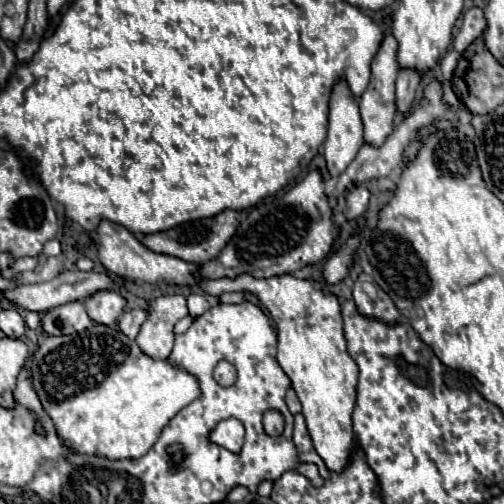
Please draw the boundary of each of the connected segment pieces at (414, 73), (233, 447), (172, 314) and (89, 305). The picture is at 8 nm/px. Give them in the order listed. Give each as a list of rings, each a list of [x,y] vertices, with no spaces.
[[[402,68],[396,80],[396,106],[400,114],[410,112],[414,100],[416,100],[416,90],[422,84],[422,72],[414,68]]]
[[[236,418],[222,420],[210,434],[210,440],[224,446],[226,450],[238,454],[238,450],[242,450],[242,442],[244,442],[244,426]]]
[[[182,294],[156,298],[150,306],[148,320],[142,324],[136,336],[138,348],[150,358],[166,360],[174,344],[172,328],[184,316],[188,316],[188,308]]]
[[[114,288],[98,290],[92,296],[84,298],[82,304],[86,306],[86,312],[96,324],[114,326],[126,306],[126,298],[122,298]]]

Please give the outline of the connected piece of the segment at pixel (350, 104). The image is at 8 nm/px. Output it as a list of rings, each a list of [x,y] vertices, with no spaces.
[[[340,78],[332,86],[330,110],[328,110],[328,132],[326,132],[326,140],[324,140],[324,146],[322,146],[326,164],[328,164],[328,172],[332,176],[342,174],[346,170],[346,166],[354,160],[354,156],[358,154],[362,144],[364,144],[364,132],[362,132],[362,120],[360,120],[360,112],[358,112],[358,102],[352,96],[346,80]]]

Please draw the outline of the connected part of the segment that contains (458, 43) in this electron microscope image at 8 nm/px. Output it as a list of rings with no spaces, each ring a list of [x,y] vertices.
[[[472,6],[470,10],[464,12],[464,22],[462,22],[462,28],[458,30],[458,34],[454,36],[452,40],[452,48],[456,52],[464,52],[466,46],[482,34],[482,30],[486,28],[486,18],[484,18],[484,12],[482,8],[478,6]]]

